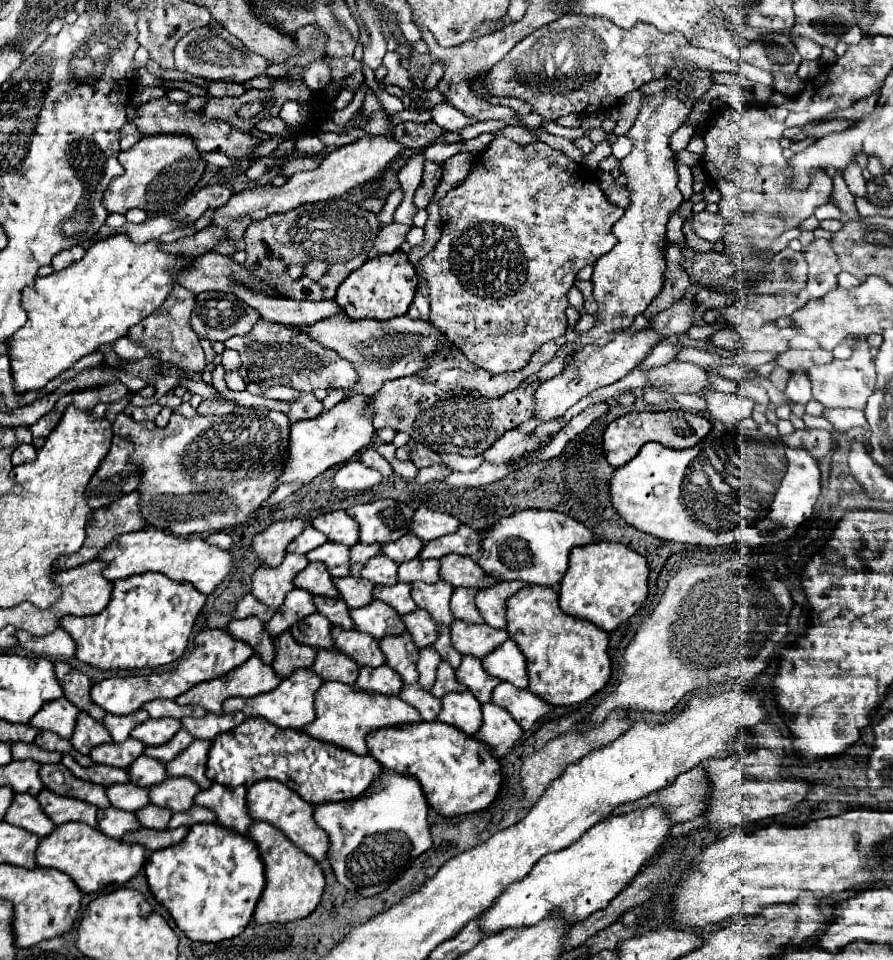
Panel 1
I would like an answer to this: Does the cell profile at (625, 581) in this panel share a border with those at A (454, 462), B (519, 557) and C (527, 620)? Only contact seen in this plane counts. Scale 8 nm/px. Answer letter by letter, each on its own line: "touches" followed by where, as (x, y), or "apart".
A: apart
B: touches (567, 561)
C: touches (577, 616)

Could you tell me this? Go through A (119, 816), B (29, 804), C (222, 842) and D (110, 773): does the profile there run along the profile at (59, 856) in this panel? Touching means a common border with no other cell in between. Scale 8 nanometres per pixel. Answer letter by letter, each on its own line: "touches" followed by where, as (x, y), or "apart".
A: touches (107, 836)
B: touches (48, 834)
C: touches (145, 860)
D: apart

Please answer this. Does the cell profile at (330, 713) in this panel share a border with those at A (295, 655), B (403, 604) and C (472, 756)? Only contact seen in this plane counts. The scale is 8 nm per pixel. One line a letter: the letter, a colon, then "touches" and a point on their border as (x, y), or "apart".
A: apart
B: apart
C: touches (385, 726)

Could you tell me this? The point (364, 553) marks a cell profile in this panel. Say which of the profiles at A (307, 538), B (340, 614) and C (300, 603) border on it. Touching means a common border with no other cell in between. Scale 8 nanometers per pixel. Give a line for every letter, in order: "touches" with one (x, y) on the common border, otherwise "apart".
A: apart
B: apart
C: apart

